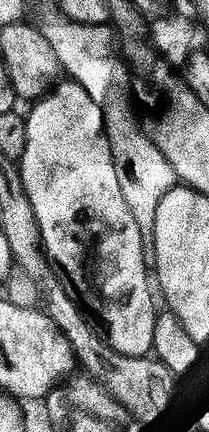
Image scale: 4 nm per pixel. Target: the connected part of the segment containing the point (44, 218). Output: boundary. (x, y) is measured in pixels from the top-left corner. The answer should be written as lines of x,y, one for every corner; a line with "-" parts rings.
58,81
52,89
36,99
30,105
33,107
29,115
24,115
25,147
19,159
23,188
27,188
31,208
35,208
35,220
39,220
45,251
73,301
80,306
97,333
104,337
111,348
115,348
115,352
144,358
153,349
155,320
159,310
153,307
154,287
151,285
150,271
149,274
145,271
147,259
143,256
139,224
135,224
135,216
131,216
127,200
123,200
119,176
115,176
113,153
105,135
101,109
77,82
64,81

